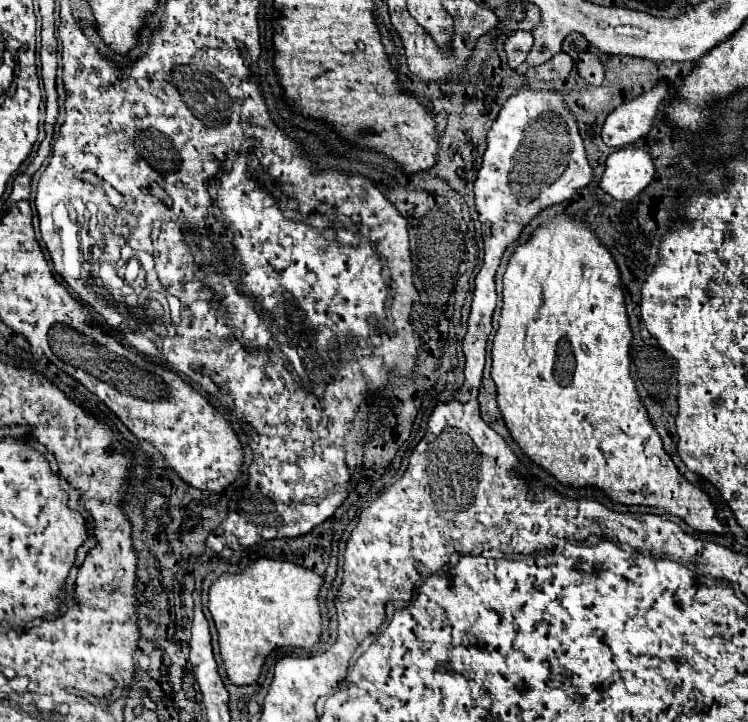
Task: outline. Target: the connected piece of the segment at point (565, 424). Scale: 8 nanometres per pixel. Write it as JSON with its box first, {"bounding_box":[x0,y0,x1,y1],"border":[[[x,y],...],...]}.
{"bounding_box":[491,216,729,536],"border":[[[573,216],[555,218],[549,224],[535,230],[533,236],[529,238],[529,242],[519,246],[513,252],[513,256],[507,264],[507,272],[503,276],[503,308],[501,308],[501,318],[499,318],[499,330],[497,330],[495,340],[493,340],[493,370],[491,370],[491,376],[495,380],[497,404],[499,404],[499,410],[503,414],[505,426],[507,426],[509,434],[513,436],[513,440],[523,450],[523,454],[565,486],[571,486],[571,488],[593,486],[593,488],[603,490],[607,494],[607,498],[615,504],[663,508],[667,514],[685,520],[687,526],[691,526],[697,532],[727,536],[729,530],[723,528],[719,524],[719,520],[715,518],[715,508],[709,502],[707,494],[701,492],[697,486],[693,486],[691,482],[687,482],[679,474],[679,470],[675,468],[671,458],[665,454],[659,434],[653,430],[653,426],[649,422],[647,410],[639,400],[639,394],[635,390],[635,382],[631,380],[631,370],[629,370],[629,366],[631,366],[631,358],[629,358],[631,338],[633,338],[633,334],[631,334],[629,318],[627,318],[627,312],[625,312],[625,300],[623,300],[623,290],[621,290],[621,282],[619,282],[619,268],[617,268],[613,256],[609,254],[609,250],[599,244],[593,230],[589,230],[587,224],[583,224],[581,220],[577,220]]]}

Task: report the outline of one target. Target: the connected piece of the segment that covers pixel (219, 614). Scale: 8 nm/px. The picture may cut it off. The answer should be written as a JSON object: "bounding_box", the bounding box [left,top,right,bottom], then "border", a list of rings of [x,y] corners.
{"bounding_box":[209,558,323,684],"border":[[[259,558],[249,564],[241,574],[223,574],[213,582],[209,590],[209,612],[219,634],[221,658],[225,662],[227,676],[233,684],[253,684],[259,678],[261,666],[271,650],[289,646],[311,648],[321,640],[321,610],[317,602],[321,584],[323,578],[313,570],[273,558]]]}

